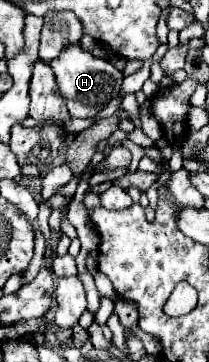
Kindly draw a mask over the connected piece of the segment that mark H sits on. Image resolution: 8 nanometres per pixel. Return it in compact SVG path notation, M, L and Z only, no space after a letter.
M80 44L68 46L56 60L52 60L52 70L56 70L60 94L64 94L72 118L96 116L120 92L124 80L124 74L118 68L114 68L104 58L94 58L90 52L84 52Z

